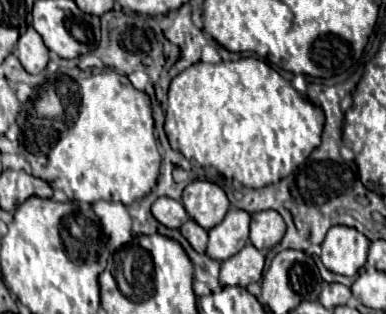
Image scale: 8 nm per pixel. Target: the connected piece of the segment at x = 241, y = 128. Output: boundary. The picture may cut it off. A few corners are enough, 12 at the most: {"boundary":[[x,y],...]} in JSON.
{"boundary":[[259,58],[171,80],[165,134],[265,188],[321,144],[323,110]]}

